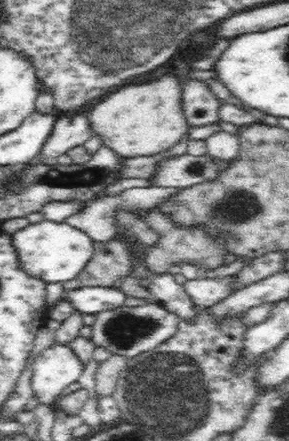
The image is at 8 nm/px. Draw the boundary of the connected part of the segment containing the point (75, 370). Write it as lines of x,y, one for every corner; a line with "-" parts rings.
55,343
42,350
32,365
31,388
40,404
51,406
66,387
76,383
85,364
69,344

